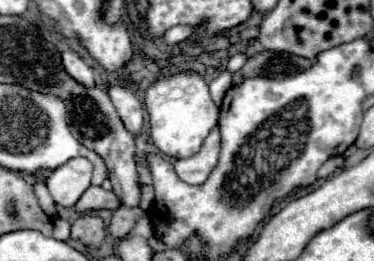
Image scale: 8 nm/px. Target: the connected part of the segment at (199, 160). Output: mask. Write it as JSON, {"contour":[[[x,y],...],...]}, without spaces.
{"contour":[[[214,128],[214,132],[210,132],[210,136],[204,140],[198,156],[190,156],[190,160],[176,160],[174,170],[182,182],[200,186],[208,180],[210,172],[216,168],[218,154],[220,154],[220,134],[218,128]]]}

